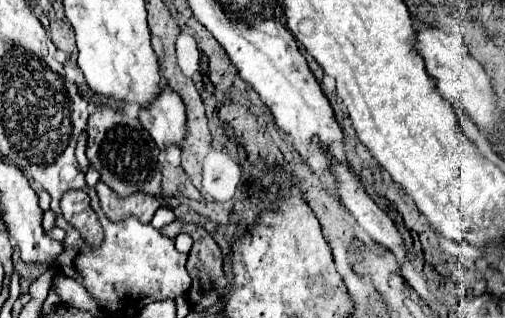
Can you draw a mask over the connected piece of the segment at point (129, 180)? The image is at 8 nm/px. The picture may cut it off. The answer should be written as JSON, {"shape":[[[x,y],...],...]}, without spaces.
{"shape":[[[97,108],[87,122],[87,158],[101,174],[101,180],[119,196],[135,192],[161,198],[161,172],[157,168],[159,148],[137,118],[113,108]]]}

